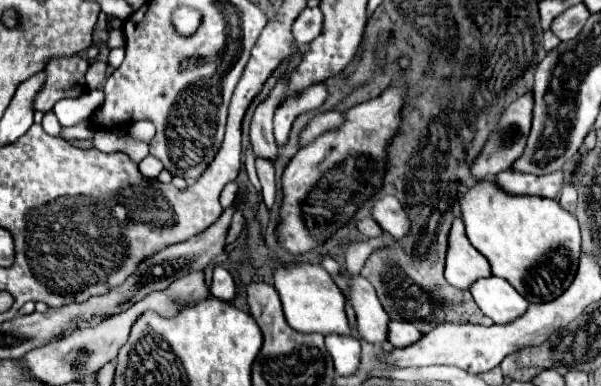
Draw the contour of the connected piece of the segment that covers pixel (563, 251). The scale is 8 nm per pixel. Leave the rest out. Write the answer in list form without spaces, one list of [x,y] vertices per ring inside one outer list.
[[[482,178],[476,182],[476,188],[472,188],[472,192],[464,194],[460,208],[466,236],[472,246],[488,260],[492,276],[508,280],[526,300],[550,302],[558,298],[568,288],[568,284],[572,284],[580,262],[580,228],[576,216],[564,210],[556,200],[538,196],[514,196],[502,190],[494,180]]]

